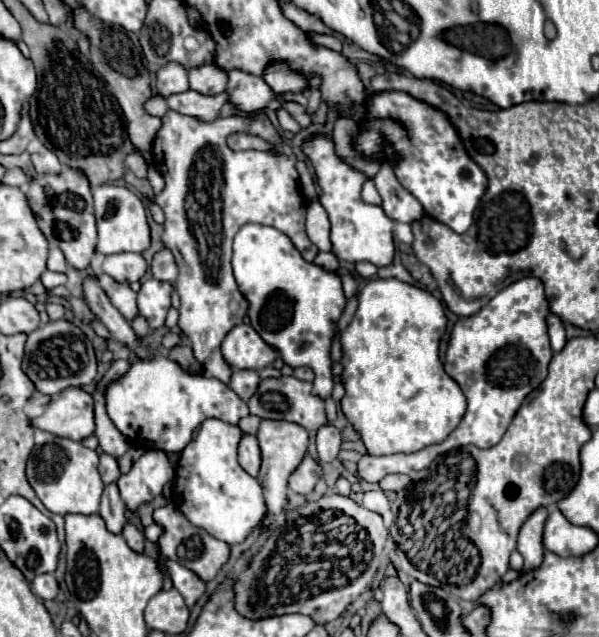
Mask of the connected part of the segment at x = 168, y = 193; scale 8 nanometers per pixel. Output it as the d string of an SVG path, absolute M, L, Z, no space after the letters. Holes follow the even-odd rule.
M168 109L168 113L162 117L162 125L154 137L152 153L154 153L154 167L162 173L166 181L164 191L156 195L156 203L162 207L166 215L162 241L170 251L174 251L178 267L180 267L178 285L176 285L176 291L180 295L178 327L188 335L198 363L204 363L204 375L214 377L222 381L224 385L228 385L232 371L222 359L220 343L224 341L226 333L246 317L246 309L248 309L248 303L244 301L242 293L236 289L236 281L234 281L232 265L230 265L232 239L236 231L240 229L240 225L262 223L262 225L276 227L278 231L290 237L294 247L308 261L314 261L318 253L318 247L308 239L306 227L304 227L306 201L300 193L296 155L292 153L290 145L278 135L278 131L274 129L274 125L270 123L264 111L250 113L250 115L228 115L228 117L218 117L214 121L202 121L198 117L182 115L172 109ZM232 133L248 133L248 135L262 137L264 141L272 143L272 151L254 151L254 149L232 151L226 143L226 139Z

